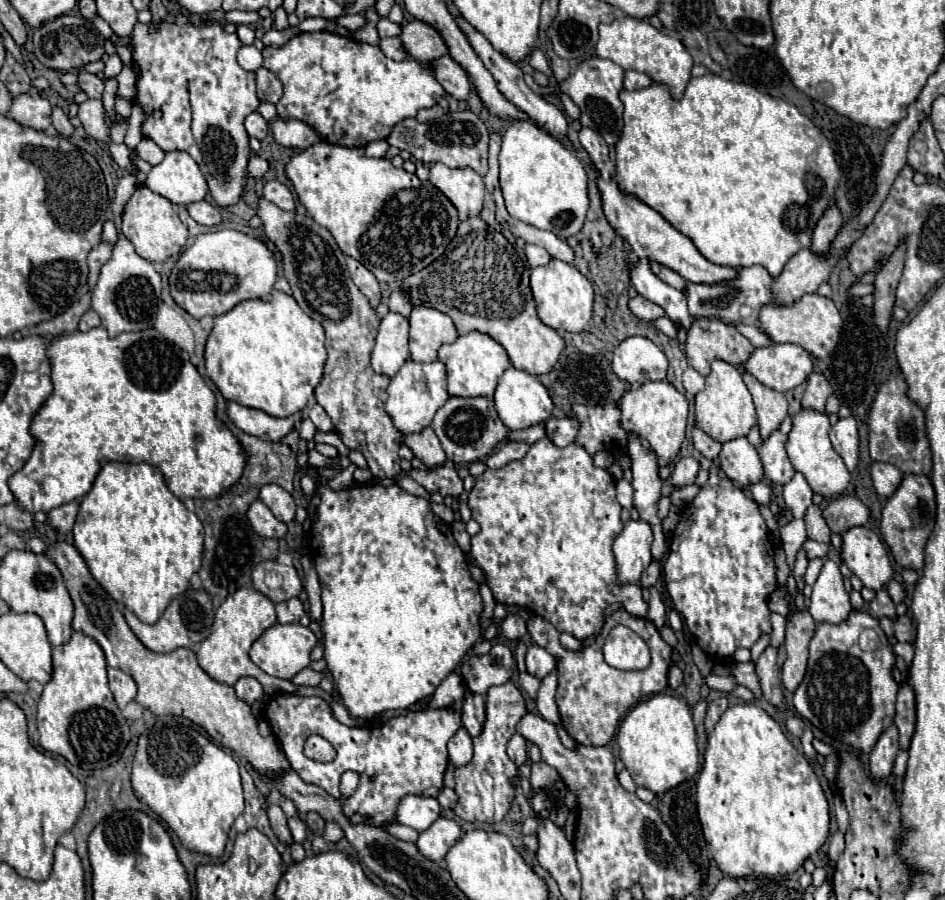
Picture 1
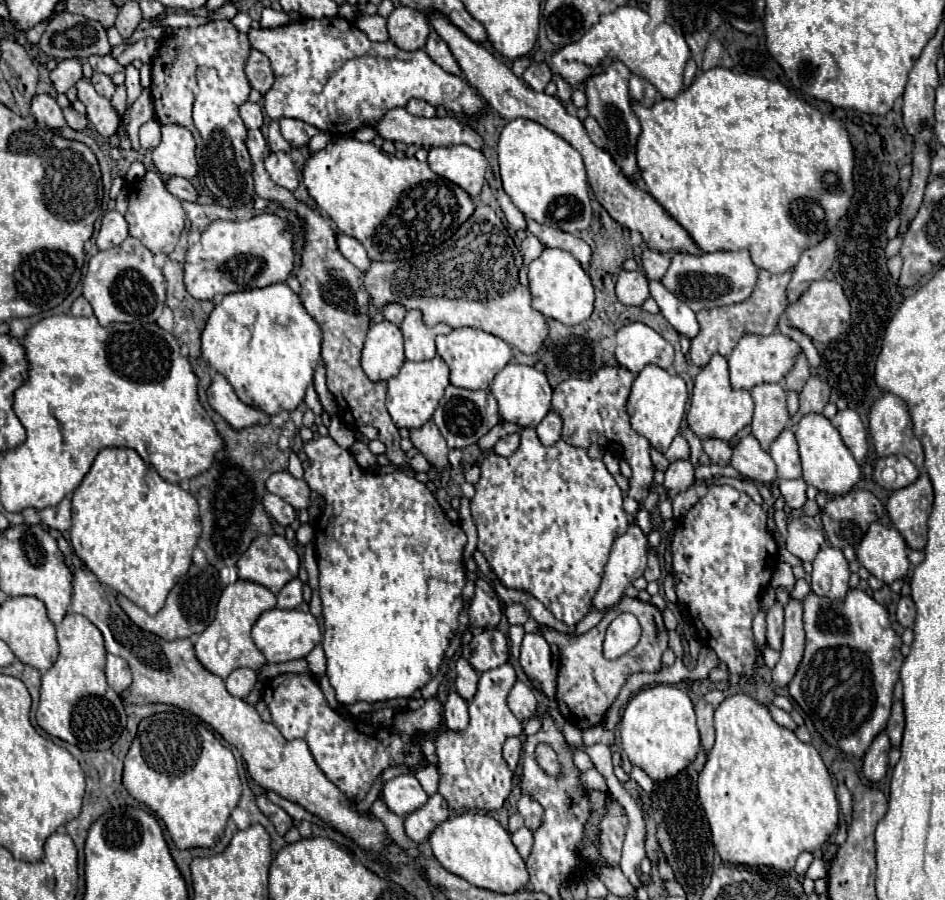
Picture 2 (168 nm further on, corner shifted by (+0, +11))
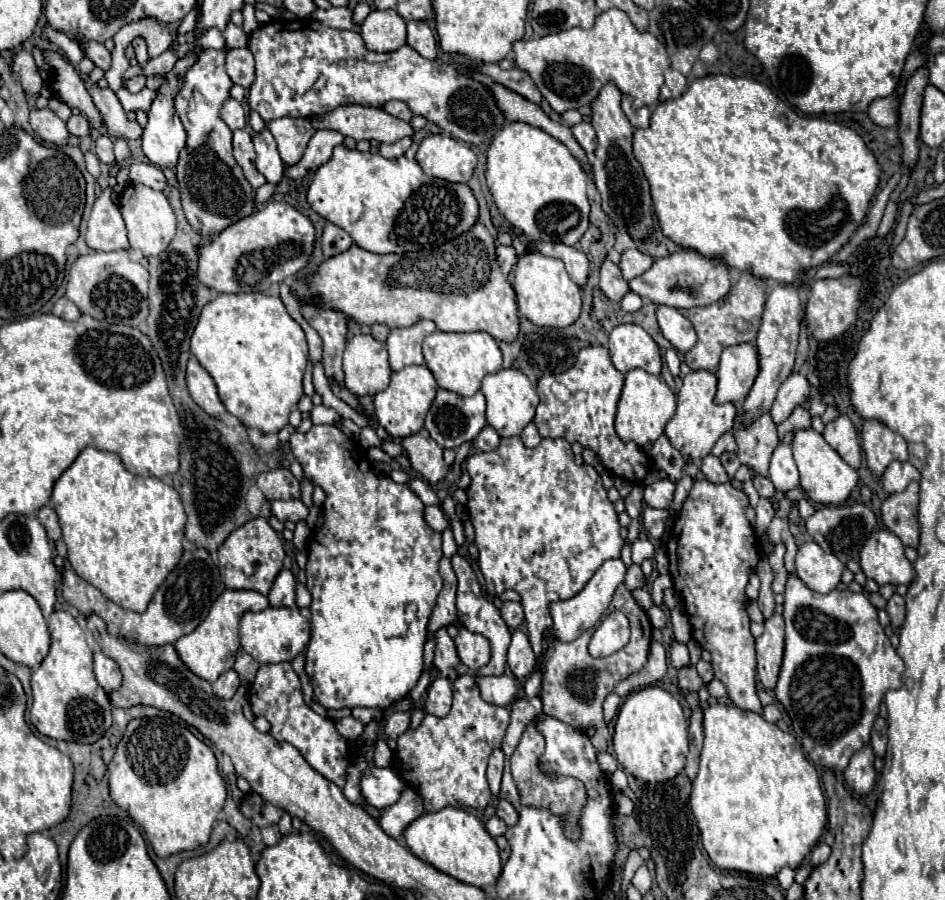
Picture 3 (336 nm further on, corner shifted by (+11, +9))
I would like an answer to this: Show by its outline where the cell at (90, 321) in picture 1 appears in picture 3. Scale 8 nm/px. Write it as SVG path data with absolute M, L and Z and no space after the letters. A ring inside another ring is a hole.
M58 298L56 304L54 304L54 308L52 308L52 314L60 316L60 318L64 318L64 320L76 320L76 318L82 316L80 310L76 308L76 304L70 302L68 298Z

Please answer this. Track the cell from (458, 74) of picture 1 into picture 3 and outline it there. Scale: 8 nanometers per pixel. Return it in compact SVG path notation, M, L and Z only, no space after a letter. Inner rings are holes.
M408 22L408 46L412 46L420 56L428 60L436 60L438 56L438 42L434 30L426 22Z

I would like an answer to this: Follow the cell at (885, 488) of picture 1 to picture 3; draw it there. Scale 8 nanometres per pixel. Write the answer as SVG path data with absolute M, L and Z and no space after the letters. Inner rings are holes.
M894 460L894 462L884 470L884 474L880 476L882 488L884 488L884 492L888 492L888 494L904 492L906 486L908 486L912 480L920 480L920 472L918 472L910 462L898 462L898 460Z

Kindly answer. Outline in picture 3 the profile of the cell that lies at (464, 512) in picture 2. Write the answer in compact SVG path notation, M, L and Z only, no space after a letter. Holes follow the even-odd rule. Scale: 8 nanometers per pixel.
M442 557L439 563L439 574L444 580L444 588L436 600L436 608L432 612L432 618L428 625L428 632L434 634L438 630L438 626L448 626L452 622L456 622L456 606L454 606L454 600L456 600L456 574L454 574L454 568L452 568L451 559Z

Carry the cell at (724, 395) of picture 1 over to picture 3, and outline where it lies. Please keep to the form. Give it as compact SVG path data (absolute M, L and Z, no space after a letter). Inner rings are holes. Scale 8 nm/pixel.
M694 370L684 378L684 384L678 392L678 408L674 418L666 424L666 436L672 442L672 446L676 450L680 450L682 456L692 458L694 462L698 462L700 458L704 458L704 454L710 454L712 446L716 444L716 440L730 432L734 426L734 418L736 418L736 404L728 402L728 404L716 404L714 402L714 394L716 394L716 376L708 370Z

